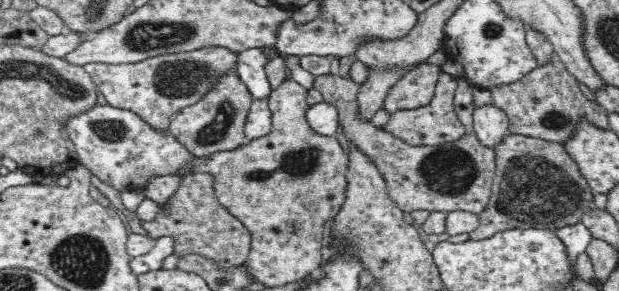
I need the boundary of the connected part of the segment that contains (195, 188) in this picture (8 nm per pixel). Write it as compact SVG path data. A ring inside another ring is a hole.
M199 173L189 174L179 180L178 188L175 188L174 194L169 196L162 204L159 204L156 216L152 220L141 220L141 227L147 232L147 236L155 243L162 238L171 238L173 246L173 255L181 258L187 255L195 254L201 257L213 258L221 268L230 268L231 266L244 265L247 259L251 235L246 226L233 217L218 201L213 188L213 174Z

